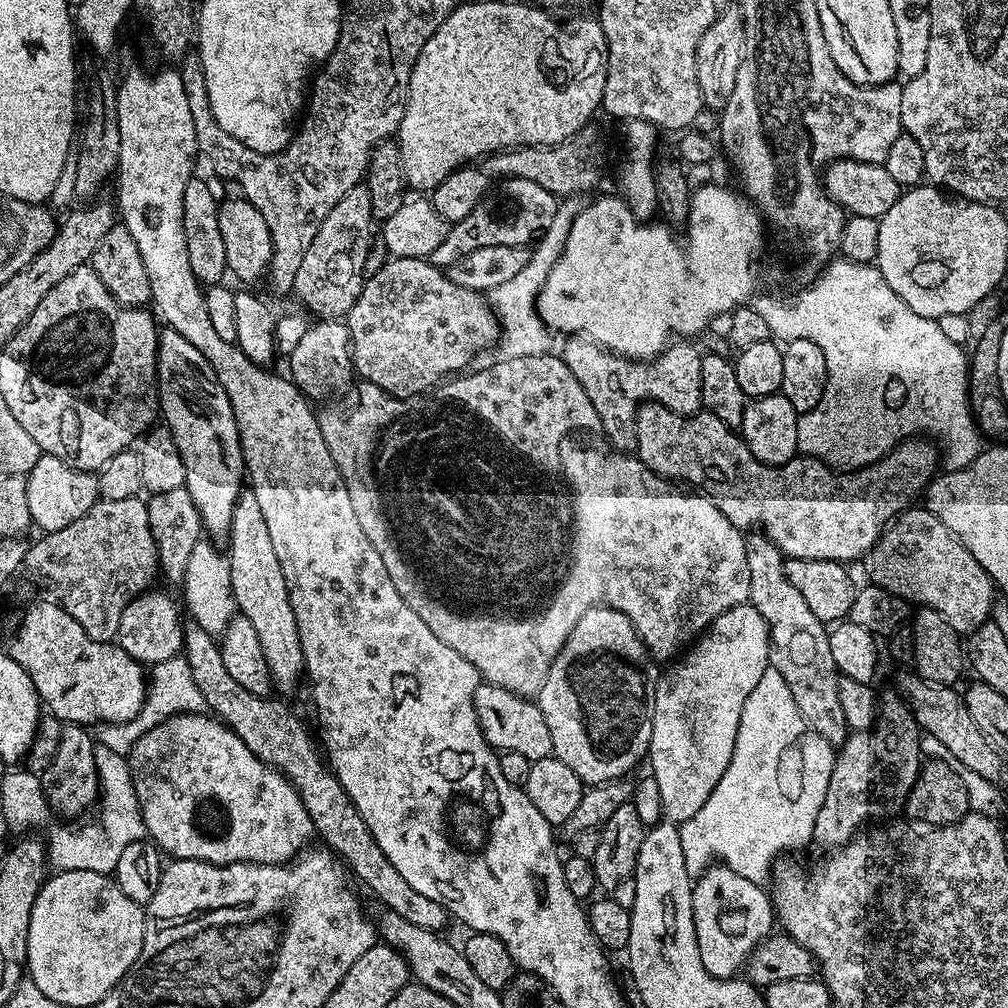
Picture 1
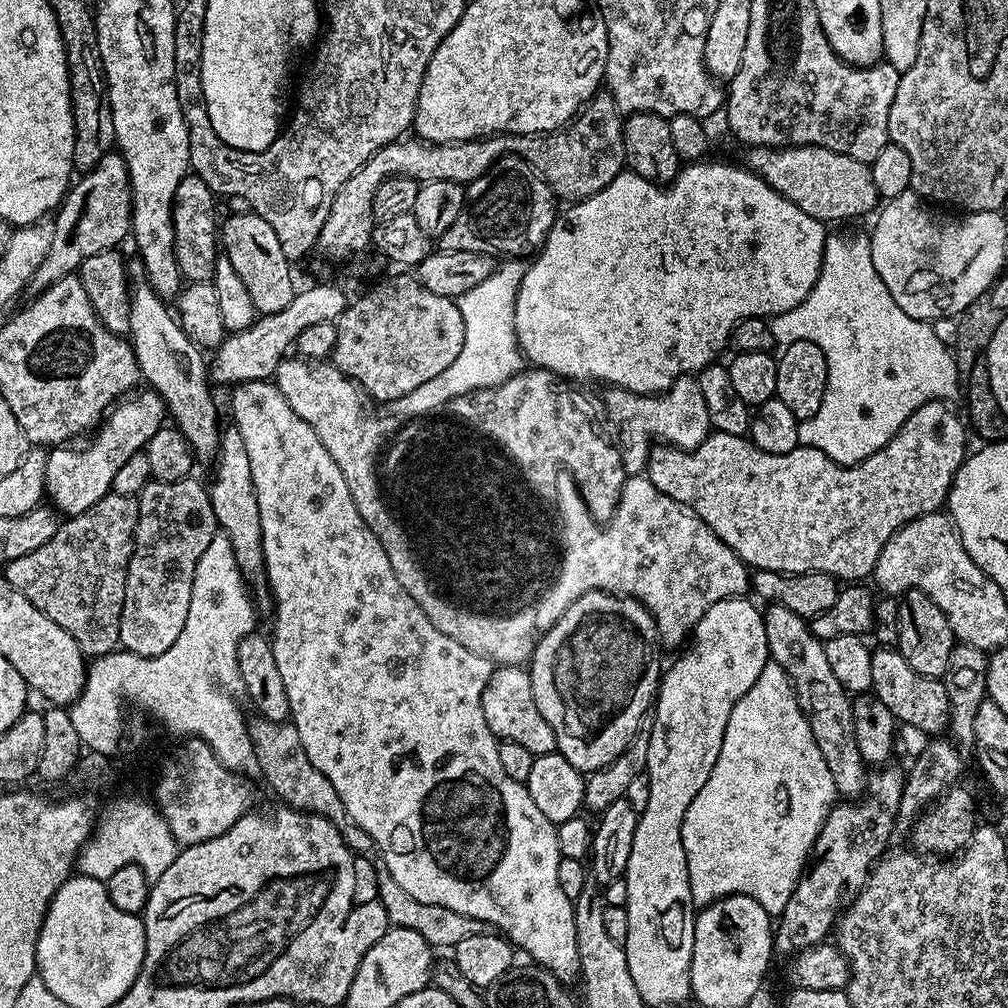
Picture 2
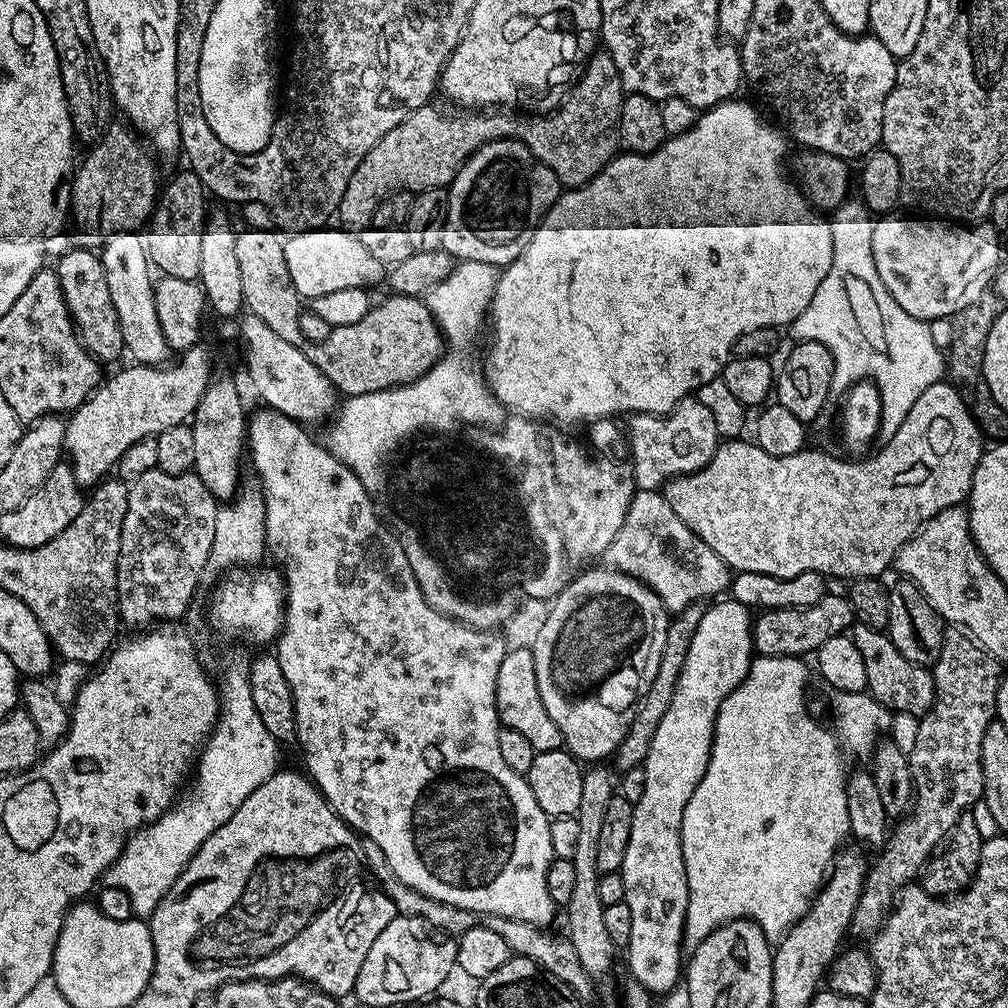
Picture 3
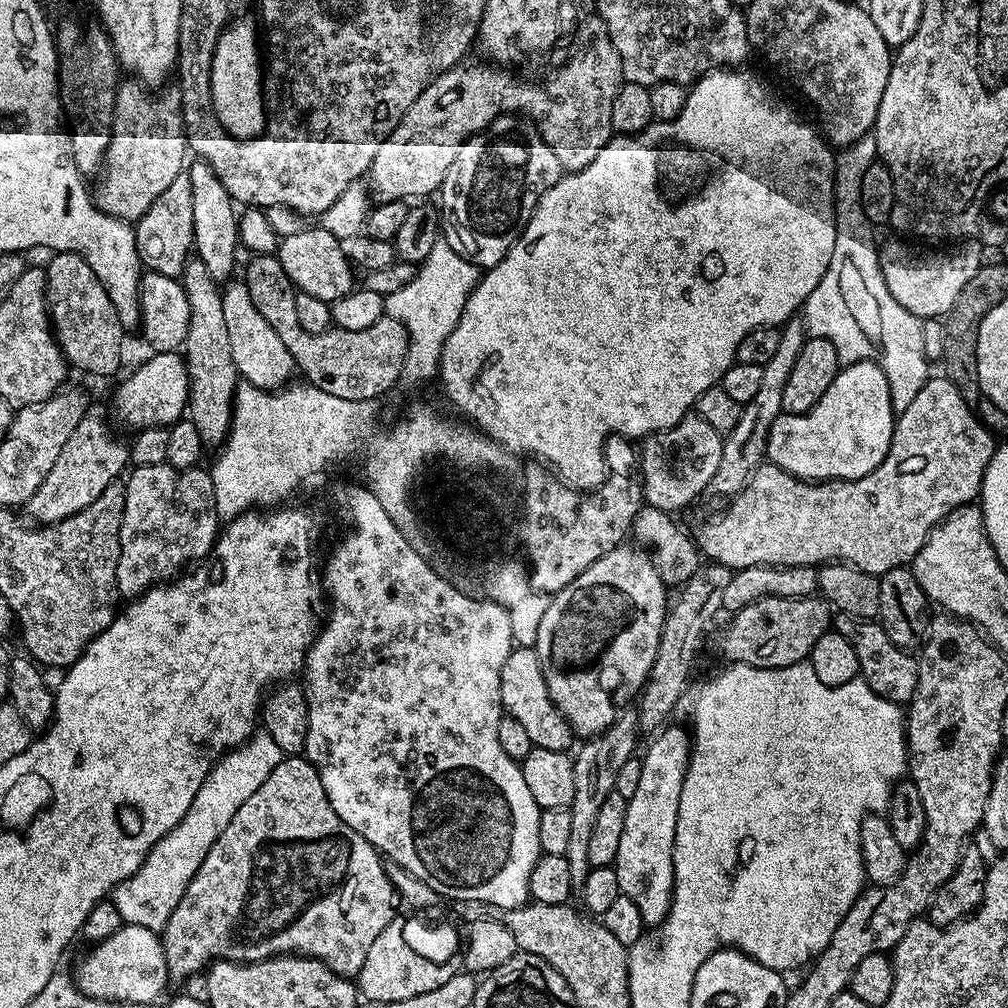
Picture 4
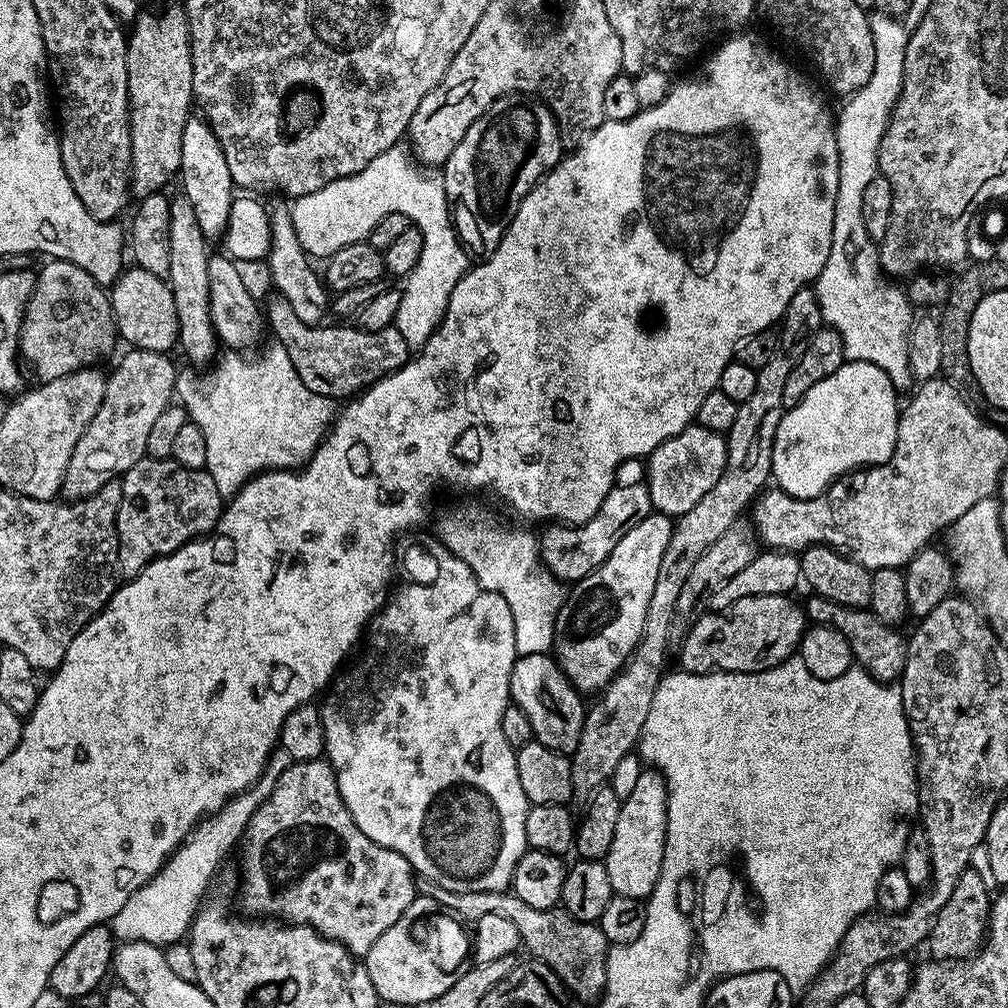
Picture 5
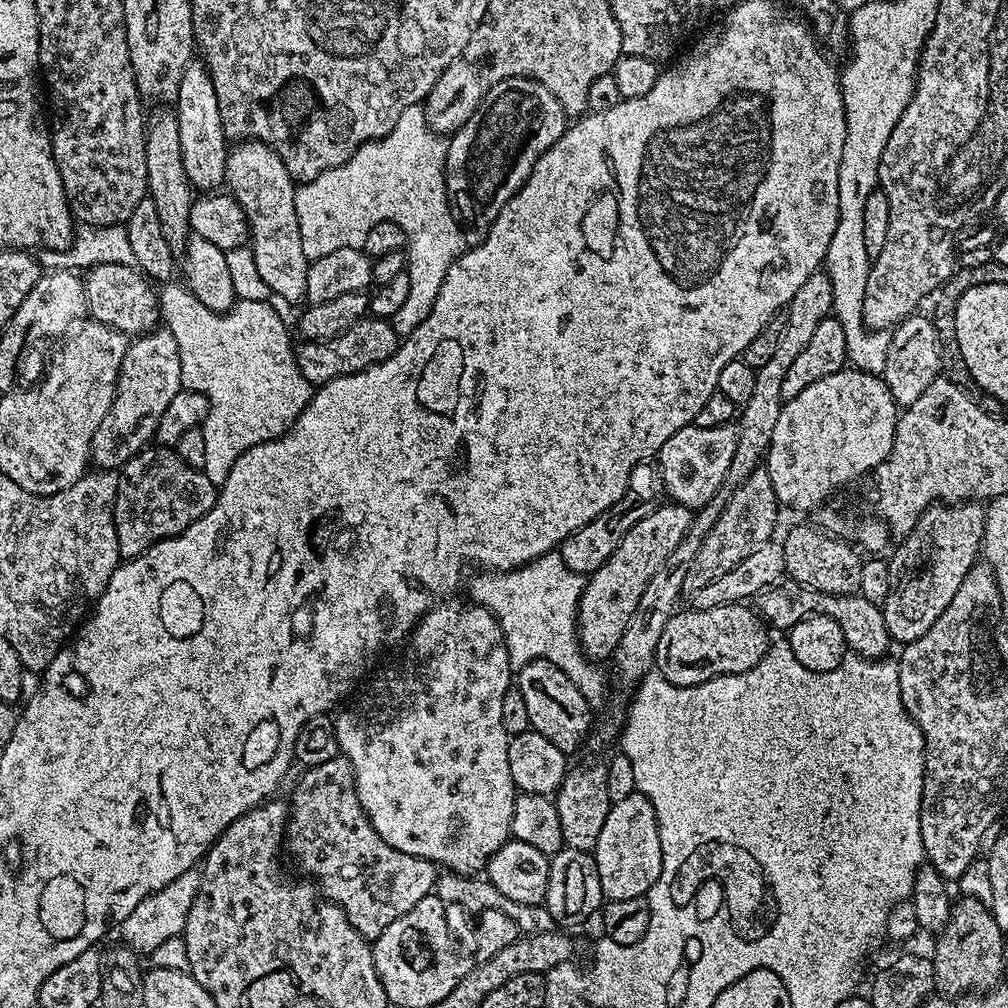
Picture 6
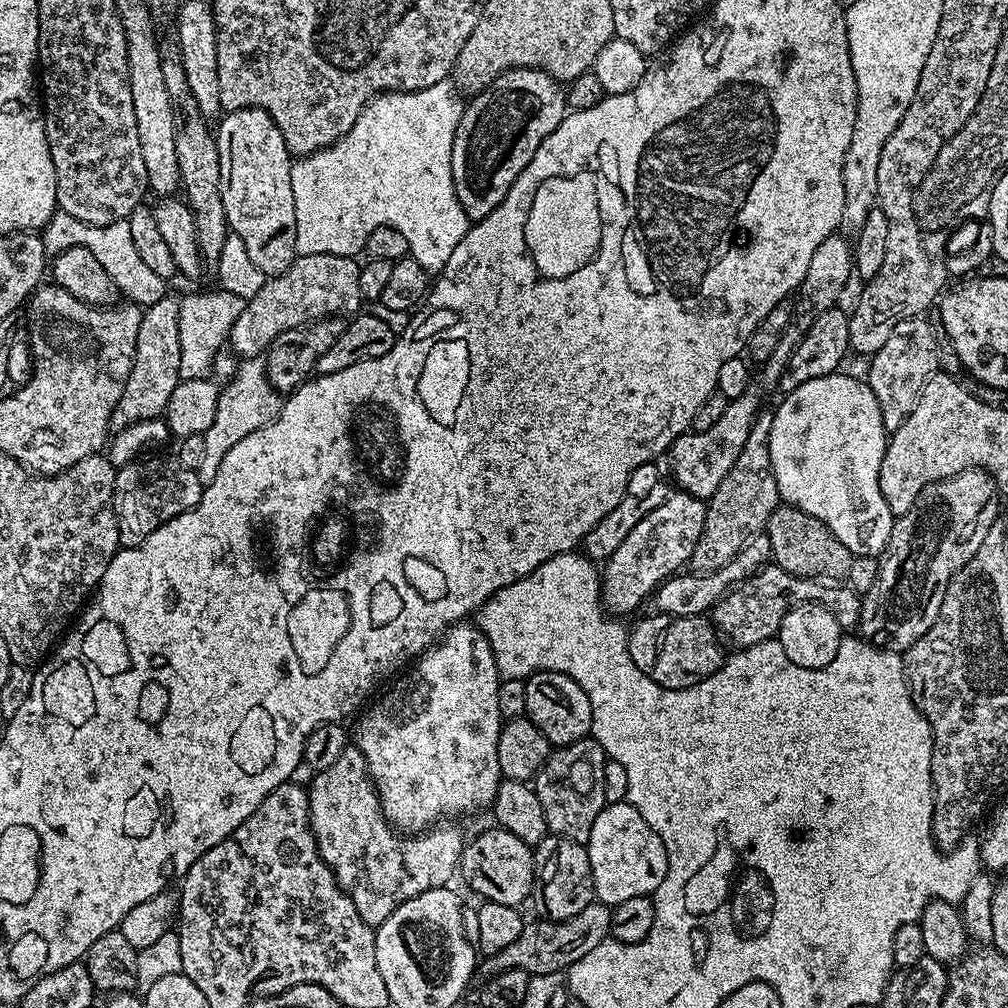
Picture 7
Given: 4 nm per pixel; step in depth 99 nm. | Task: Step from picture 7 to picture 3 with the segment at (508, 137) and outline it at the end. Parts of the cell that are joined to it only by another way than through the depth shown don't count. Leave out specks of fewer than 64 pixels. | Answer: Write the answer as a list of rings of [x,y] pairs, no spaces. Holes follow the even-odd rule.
[[[495,140],[494,142],[490,142],[478,149],[460,167],[458,174],[446,189],[446,211],[444,213],[444,229],[440,231],[440,246],[444,251],[452,255],[453,261],[456,262],[469,260],[470,262],[486,262],[487,264],[495,264],[497,266],[513,264],[522,254],[522,250],[526,250],[530,238],[536,232],[536,227],[538,227],[540,221],[544,218],[544,213],[548,211],[549,207],[560,195],[562,195],[562,185],[554,174],[554,170],[550,170],[550,166],[538,162],[538,158],[534,158],[534,154],[530,154],[530,150],[526,150],[526,146],[522,142],[518,142],[517,140]]]

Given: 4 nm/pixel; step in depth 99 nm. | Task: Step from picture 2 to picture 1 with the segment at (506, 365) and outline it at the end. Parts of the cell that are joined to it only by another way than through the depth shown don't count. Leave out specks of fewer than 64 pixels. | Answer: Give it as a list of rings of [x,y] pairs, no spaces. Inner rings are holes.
[[[572,198],[565,199],[556,209],[554,222],[550,222],[543,236],[535,241],[534,247],[529,251],[526,266],[522,266],[522,270],[514,278],[508,279],[504,285],[498,286],[490,293],[490,303],[497,321],[502,325],[498,344],[499,347],[508,348],[506,350],[508,356],[538,355],[547,353],[552,348],[550,346],[553,337],[550,335],[548,325],[536,313],[536,299],[550,270],[564,252],[566,238],[570,234],[577,211],[577,201]]]

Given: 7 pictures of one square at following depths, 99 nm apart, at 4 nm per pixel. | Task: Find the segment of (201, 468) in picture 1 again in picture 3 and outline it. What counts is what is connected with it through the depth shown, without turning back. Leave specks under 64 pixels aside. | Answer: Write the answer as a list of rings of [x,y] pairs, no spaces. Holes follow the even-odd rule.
[[[125,232],[109,239],[102,248],[102,259],[106,270],[106,284],[110,286],[110,298],[118,314],[118,326],[122,326],[122,338],[127,355],[137,364],[160,366],[170,356],[166,334],[158,322],[158,309],[154,306],[153,265],[148,259],[148,245],[140,232]]]

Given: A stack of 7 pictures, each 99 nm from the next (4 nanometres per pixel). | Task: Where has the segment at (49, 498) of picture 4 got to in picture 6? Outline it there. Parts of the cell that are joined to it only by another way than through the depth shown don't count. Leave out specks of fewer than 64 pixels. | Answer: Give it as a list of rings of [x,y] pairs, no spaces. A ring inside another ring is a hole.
[[[160,326],[143,336],[137,336],[122,358],[120,377],[116,383],[116,393],[106,418],[94,430],[91,463],[100,470],[119,470],[125,462],[134,458],[156,435],[158,418],[170,406],[174,394],[182,390],[182,362],[178,358],[178,342],[170,330]]]

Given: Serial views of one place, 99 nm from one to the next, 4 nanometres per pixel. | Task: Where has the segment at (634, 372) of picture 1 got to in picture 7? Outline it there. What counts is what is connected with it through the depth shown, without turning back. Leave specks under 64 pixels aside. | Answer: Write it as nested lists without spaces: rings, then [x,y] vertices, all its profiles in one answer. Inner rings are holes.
[[[749,386],[738,398],[728,401],[726,414],[722,419],[714,422],[710,430],[701,432],[687,431],[672,443],[670,457],[672,456],[672,476],[676,479],[675,487],[679,491],[695,497],[707,498],[722,486],[722,478],[730,474],[734,462],[738,462],[738,454],[742,454],[742,446],[746,446],[746,438],[750,438],[750,430],[758,413],[761,411],[760,392],[756,386]]]

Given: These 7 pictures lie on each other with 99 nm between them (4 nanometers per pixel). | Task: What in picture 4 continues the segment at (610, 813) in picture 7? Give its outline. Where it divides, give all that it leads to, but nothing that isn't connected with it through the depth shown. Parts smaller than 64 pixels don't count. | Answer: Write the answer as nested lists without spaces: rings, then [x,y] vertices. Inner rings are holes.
[[[665,727],[649,746],[648,753],[643,753],[642,775],[634,789],[634,798],[626,806],[626,827],[622,830],[622,843],[614,865],[622,895],[638,906],[648,926],[663,924],[672,909],[678,798],[682,798],[682,782],[690,755],[689,733],[672,727]]]

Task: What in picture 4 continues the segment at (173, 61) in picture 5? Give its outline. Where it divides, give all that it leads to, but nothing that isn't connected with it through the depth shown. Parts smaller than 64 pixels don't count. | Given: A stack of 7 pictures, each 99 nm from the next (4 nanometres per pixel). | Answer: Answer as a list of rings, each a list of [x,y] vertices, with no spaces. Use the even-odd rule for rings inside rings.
[[[135,78],[121,79],[116,85],[112,137],[95,177],[96,188],[94,184],[96,206],[108,216],[129,222],[140,220],[154,198],[185,171],[184,155],[189,155],[190,149],[180,113],[180,89],[168,87],[149,90]]]

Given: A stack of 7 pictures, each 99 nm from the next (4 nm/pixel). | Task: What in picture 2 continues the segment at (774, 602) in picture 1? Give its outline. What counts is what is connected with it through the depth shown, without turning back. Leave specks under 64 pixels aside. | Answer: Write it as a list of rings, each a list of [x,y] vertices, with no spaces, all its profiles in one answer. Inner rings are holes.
[[[781,604],[767,605],[764,625],[768,655],[775,664],[782,666],[782,670],[792,681],[792,687],[796,690],[796,701],[808,719],[814,742],[818,742],[818,750],[822,750],[822,758],[826,758],[826,770],[830,770],[834,778],[837,793],[844,798],[863,793],[869,773],[866,771],[862,753],[858,750],[858,738],[854,734],[853,697],[830,671],[823,643],[813,634],[805,617],[794,614],[794,610],[788,610]]]

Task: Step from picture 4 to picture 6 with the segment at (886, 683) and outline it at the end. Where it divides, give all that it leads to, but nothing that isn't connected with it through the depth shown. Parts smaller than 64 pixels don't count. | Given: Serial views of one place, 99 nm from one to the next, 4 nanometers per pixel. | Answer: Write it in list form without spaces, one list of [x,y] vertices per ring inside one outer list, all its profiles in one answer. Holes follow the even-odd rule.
[[[787,578],[779,584],[770,586],[758,597],[758,611],[773,629],[787,630],[793,628],[802,618],[811,616],[829,616],[842,626],[842,638],[846,638],[849,653],[865,656],[867,660],[879,660],[889,655],[888,647],[894,644],[891,634],[886,630],[886,618],[881,605],[866,602],[859,594],[839,596],[826,594],[813,588],[807,588],[797,580]],[[760,603],[760,604],[759,604]],[[776,627],[776,628],[775,628]]]

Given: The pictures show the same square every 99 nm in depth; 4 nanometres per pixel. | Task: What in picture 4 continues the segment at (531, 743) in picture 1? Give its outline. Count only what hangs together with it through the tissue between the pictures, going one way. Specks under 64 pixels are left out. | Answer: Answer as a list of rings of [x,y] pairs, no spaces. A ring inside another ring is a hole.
[[[513,647],[512,653],[506,658],[506,666],[502,666],[500,679],[500,707],[507,715],[518,718],[535,747],[559,752],[568,752],[573,747],[573,730],[552,701],[550,690],[546,688],[546,678],[542,676],[542,662],[538,662],[535,647]]]

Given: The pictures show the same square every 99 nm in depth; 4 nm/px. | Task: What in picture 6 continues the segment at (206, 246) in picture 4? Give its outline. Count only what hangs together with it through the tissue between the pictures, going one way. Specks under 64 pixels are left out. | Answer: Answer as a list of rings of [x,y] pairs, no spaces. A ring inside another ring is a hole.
[[[193,58],[183,71],[179,90],[174,101],[174,111],[178,122],[182,162],[188,181],[193,189],[210,192],[223,185],[225,166],[230,151],[228,139],[218,112],[218,98],[213,80],[203,59]]]

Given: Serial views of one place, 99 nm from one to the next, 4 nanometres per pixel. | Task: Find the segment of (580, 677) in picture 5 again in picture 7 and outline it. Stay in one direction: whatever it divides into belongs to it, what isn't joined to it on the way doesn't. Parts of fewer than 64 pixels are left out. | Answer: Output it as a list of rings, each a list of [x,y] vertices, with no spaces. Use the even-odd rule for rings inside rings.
[[[675,491],[669,493],[667,499],[650,512],[630,534],[626,534],[622,546],[614,550],[614,554],[603,565],[602,568],[602,604],[609,613],[632,612],[644,599],[651,597],[656,589],[668,579],[675,575],[681,568],[680,564],[687,565],[691,561],[694,546],[701,537],[705,526],[705,510],[707,503],[701,497],[695,497],[688,493]]]

